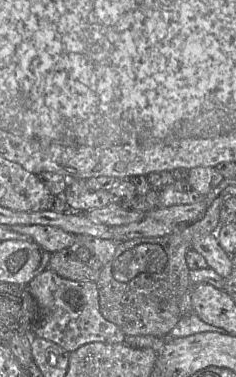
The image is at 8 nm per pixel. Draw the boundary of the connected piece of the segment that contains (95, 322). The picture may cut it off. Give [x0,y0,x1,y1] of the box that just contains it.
[27,269,125,352]

